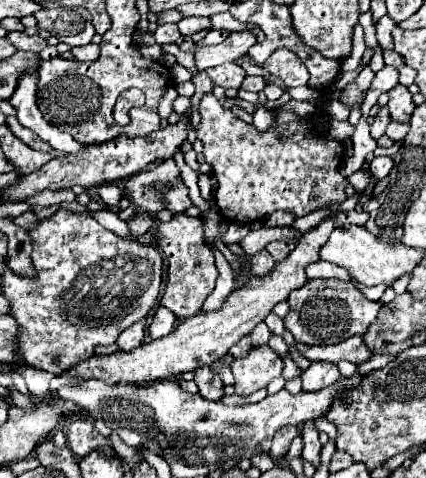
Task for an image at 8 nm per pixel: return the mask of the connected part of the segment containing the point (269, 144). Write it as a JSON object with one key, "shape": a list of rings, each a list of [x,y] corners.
{"shape":[[[212,90],[202,96],[200,114],[202,114],[202,122],[200,122],[200,130],[198,130],[198,140],[204,142],[204,158],[212,166],[212,172],[218,180],[216,202],[220,206],[222,216],[228,222],[250,224],[276,210],[290,212],[296,218],[300,218],[314,210],[328,206],[330,202],[346,200],[344,188],[348,182],[340,174],[344,146],[342,146],[342,142],[322,136],[320,130],[324,128],[326,116],[316,104],[290,100],[286,106],[276,110],[278,124],[274,128],[270,128],[268,132],[258,132],[252,124],[246,124],[244,120],[230,120],[230,108],[222,106],[218,102],[218,98],[212,96]]]}

